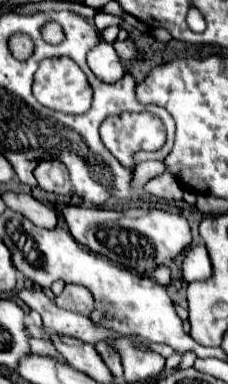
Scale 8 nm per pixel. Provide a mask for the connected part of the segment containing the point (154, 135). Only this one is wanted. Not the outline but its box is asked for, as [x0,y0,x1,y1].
[100,112,166,166]

